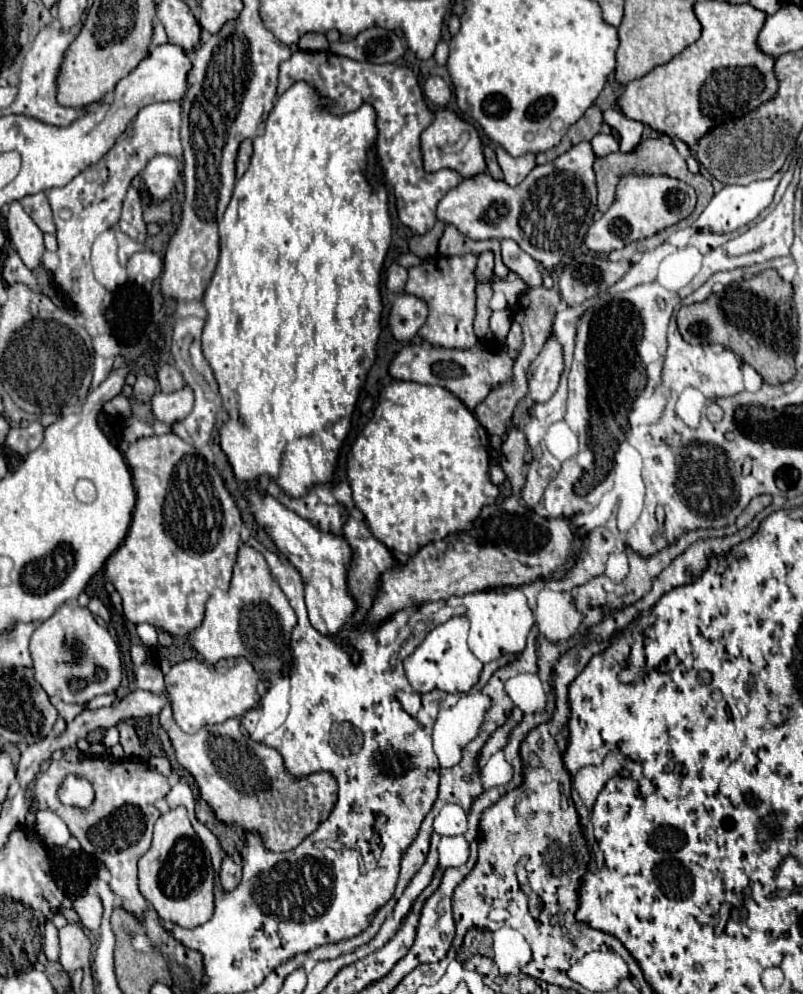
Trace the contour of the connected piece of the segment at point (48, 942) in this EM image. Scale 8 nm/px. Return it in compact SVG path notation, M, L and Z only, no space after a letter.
M50 922L46 924L46 932L44 932L44 954L48 960L58 960L58 954L60 954L58 930Z

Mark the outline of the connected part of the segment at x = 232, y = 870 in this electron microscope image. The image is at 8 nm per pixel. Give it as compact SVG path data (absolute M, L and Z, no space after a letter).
M224 856L222 860L222 870L220 870L220 880L224 890L232 890L242 878L242 866L232 860L232 856Z

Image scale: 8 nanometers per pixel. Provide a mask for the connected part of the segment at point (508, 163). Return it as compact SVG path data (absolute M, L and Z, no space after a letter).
M500 146L496 148L496 158L498 158L498 164L504 172L504 180L510 186L518 186L528 176L528 172L536 166L536 156L534 154L524 154L524 156L514 158L514 156L506 154L506 150L502 150Z

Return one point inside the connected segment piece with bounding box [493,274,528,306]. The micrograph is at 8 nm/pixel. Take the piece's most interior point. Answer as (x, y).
(513, 287)

